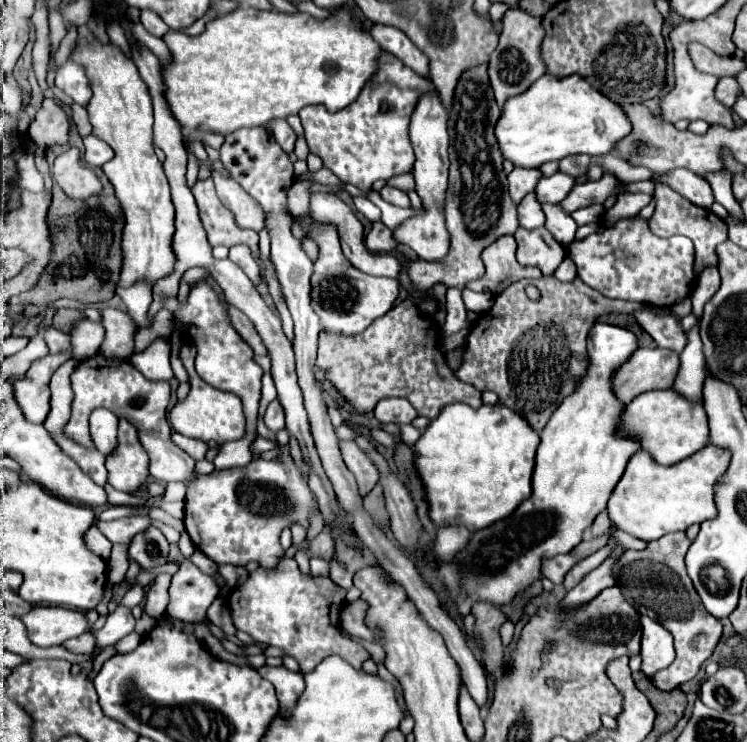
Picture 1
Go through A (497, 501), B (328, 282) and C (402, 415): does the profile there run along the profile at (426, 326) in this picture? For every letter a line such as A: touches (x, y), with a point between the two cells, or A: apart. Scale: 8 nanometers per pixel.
A: touches (455, 403)
B: touches (359, 331)
C: touches (400, 397)

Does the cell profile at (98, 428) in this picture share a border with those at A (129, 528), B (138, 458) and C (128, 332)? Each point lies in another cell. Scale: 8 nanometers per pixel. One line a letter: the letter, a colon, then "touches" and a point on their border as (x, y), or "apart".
A: apart
B: touches (117, 440)
C: apart

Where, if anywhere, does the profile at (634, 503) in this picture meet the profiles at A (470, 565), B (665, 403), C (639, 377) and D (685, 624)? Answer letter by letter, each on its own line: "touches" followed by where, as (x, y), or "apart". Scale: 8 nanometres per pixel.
A: touches (620, 477)
B: touches (677, 461)
C: apart
D: touches (665, 535)

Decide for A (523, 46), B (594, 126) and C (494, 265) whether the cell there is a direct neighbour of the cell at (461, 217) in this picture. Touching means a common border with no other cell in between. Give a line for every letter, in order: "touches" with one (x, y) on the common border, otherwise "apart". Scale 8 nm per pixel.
A: touches (491, 89)
B: touches (496, 137)
C: touches (482, 260)

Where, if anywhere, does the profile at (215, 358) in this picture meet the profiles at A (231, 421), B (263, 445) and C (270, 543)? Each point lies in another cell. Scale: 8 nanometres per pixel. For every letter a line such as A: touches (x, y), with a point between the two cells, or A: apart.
A: touches (220, 389)
B: touches (250, 446)
C: touches (233, 467)

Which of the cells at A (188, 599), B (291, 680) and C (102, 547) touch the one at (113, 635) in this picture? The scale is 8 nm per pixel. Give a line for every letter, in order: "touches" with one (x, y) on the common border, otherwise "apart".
A: apart
B: apart
C: apart

